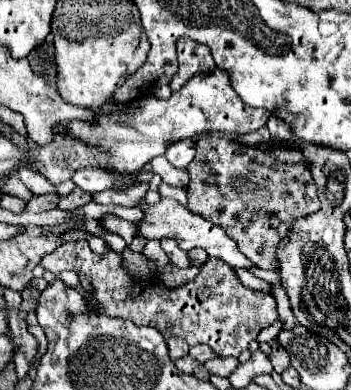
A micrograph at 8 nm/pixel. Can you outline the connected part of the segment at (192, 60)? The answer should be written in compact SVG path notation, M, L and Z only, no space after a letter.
M180 38L178 40L178 74L174 76L174 82L170 82L172 92L180 90L194 74L198 72L210 72L216 68L212 56L210 56L210 48L188 40L188 38Z

